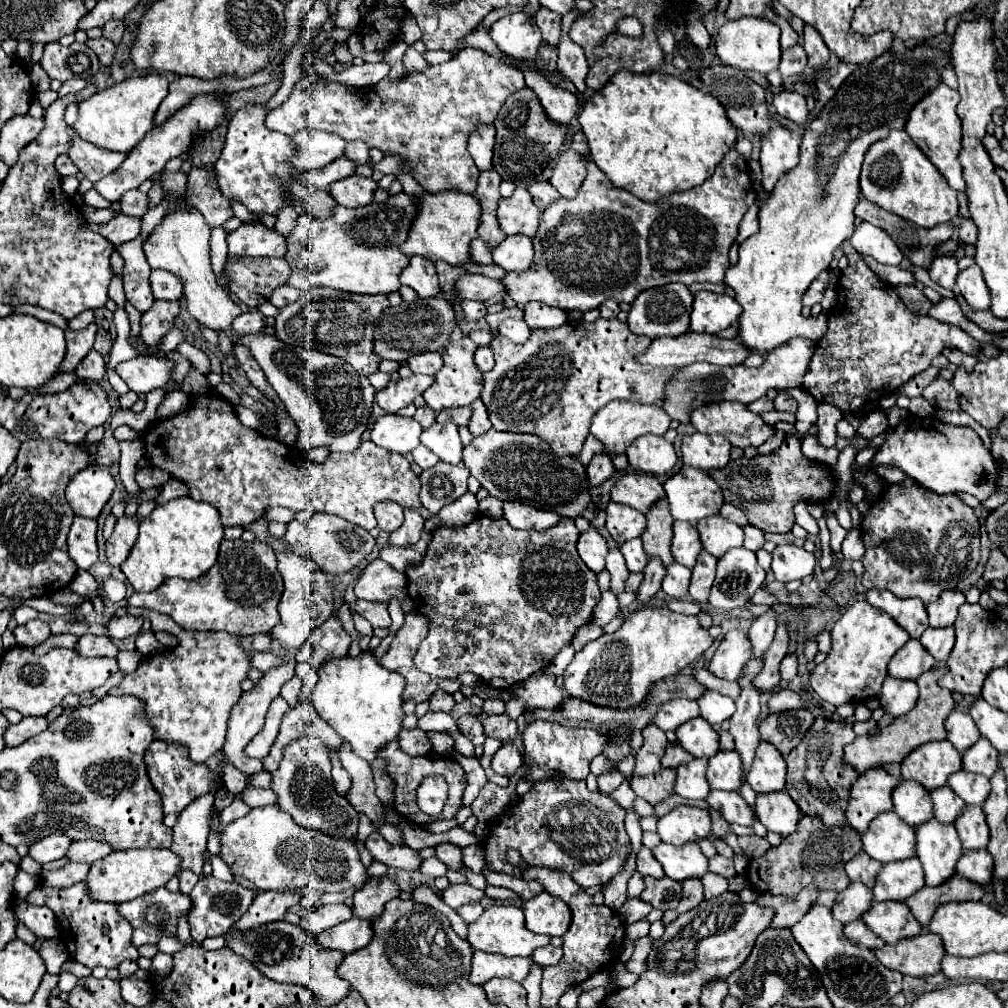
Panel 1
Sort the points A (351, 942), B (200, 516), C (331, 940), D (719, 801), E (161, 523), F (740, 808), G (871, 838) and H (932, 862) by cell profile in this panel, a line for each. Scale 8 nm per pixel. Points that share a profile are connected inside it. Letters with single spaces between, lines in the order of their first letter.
A C
B E
D F
G
H

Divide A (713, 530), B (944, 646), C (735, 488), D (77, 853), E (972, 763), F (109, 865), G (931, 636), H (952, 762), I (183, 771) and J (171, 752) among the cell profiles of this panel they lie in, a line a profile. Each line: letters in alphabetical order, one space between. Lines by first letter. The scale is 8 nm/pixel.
A
B G
C
D
E
F
H
I J

